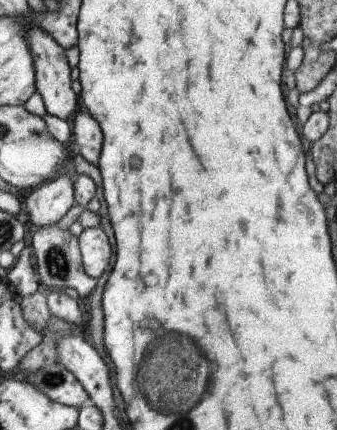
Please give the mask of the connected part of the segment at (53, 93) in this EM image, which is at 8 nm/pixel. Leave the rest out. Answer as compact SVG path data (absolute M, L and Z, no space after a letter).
M34 26L24 32L24 40L28 44L32 62L34 62L35 92L40 95L44 110L48 116L70 121L74 112L78 109L78 98L70 88L70 66L66 61L64 49L54 38L50 38L42 28Z

